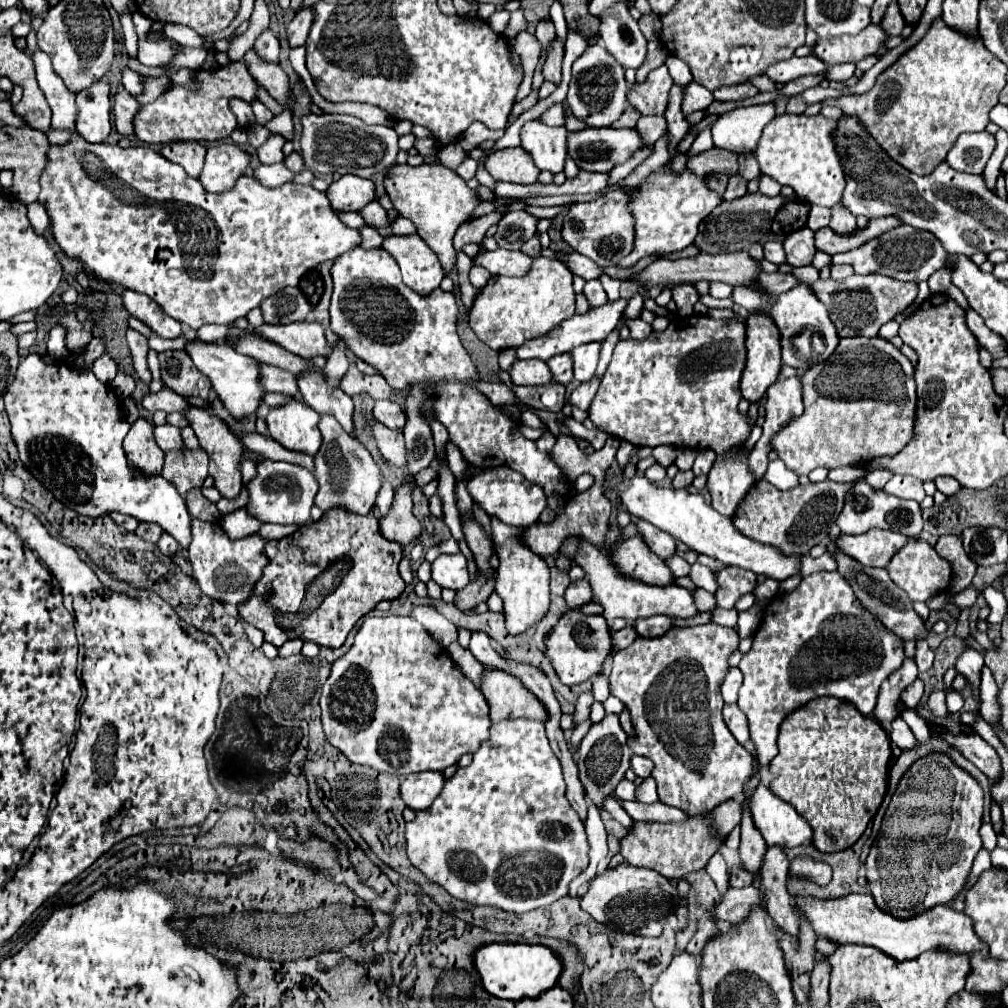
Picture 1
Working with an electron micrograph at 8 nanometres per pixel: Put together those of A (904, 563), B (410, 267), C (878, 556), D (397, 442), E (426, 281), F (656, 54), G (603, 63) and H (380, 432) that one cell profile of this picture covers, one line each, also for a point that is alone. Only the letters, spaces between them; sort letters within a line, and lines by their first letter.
A
B E
C
D H
F
G

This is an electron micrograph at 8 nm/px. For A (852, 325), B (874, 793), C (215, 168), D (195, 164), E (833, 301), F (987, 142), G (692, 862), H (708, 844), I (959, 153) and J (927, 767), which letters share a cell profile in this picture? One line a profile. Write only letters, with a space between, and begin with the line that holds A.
A E
B
C
D
F I
G H
J

